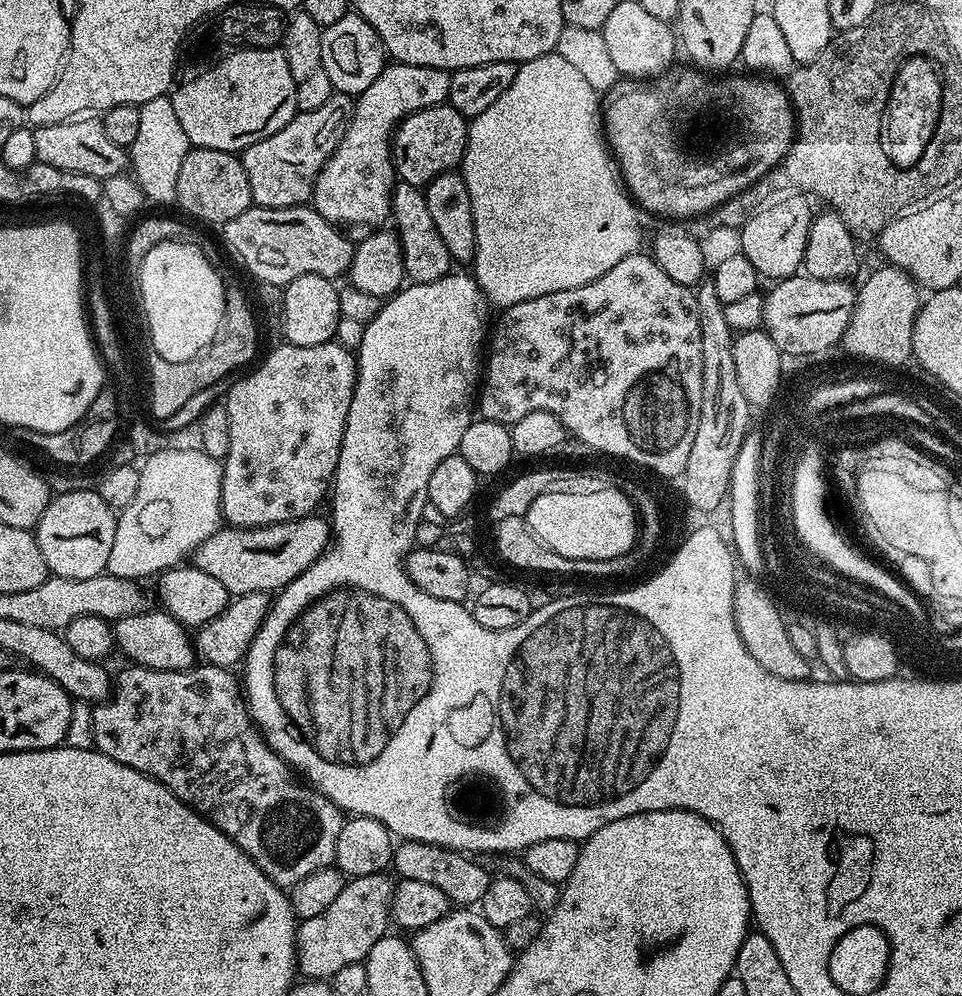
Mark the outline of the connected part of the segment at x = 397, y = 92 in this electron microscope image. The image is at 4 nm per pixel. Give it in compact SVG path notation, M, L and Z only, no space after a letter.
M399 62L389 63L382 70L382 74L378 74L378 78L374 78L374 82L370 82L370 86L366 91L361 92L359 96L355 97L354 107L352 109L352 117L348 123L348 129L344 131L344 136L338 142L338 146L334 150L334 154L324 164L323 170L320 172L319 178L316 180L316 185L312 191L312 199L310 201L311 207L315 208L320 213L322 218L326 218L328 224L335 224L337 226L344 224L376 224L372 226L380 226L385 219L386 221L392 215L392 189L397 183L398 177L396 174L396 167L392 164L392 133L395 132L397 126L403 122L410 114L414 114L418 110L426 110L435 104L443 104L448 98L448 87L450 86L450 75L445 69L431 68L430 66L410 66L409 64L402 64Z

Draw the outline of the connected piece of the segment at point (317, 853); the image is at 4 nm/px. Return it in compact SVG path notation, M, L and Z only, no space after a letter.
M204 664L187 668L185 672L167 672L139 666L124 666L114 680L114 699L111 702L97 704L92 708L92 733L94 734L95 751L114 758L114 762L122 762L122 766L130 766L150 778L154 778L166 790L170 790L183 804L190 806L199 816L209 820L222 834L226 834L243 852L266 873L275 884L291 886L298 883L306 874L314 874L314 870L327 868L335 861L338 834L346 819L345 813L329 796L324 796L318 789L305 782L260 735L260 729L252 723L248 715L246 697L242 691L239 679L232 677L233 673L227 668L219 668L213 664Z

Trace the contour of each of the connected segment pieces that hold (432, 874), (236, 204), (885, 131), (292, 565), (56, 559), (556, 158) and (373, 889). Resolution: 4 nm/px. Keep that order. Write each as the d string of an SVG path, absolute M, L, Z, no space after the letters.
M400 840L392 853L391 867L396 868L395 875L400 880L426 882L446 894L449 902L456 906L476 906L481 903L488 889L490 873L479 864L479 859L471 855L455 852L430 842Z
M189 147L186 158L182 158L182 170L178 170L176 204L184 207L196 220L204 224L228 224L238 214L253 207L250 194L250 178L242 166L239 155L234 152Z
M923 54L911 56L895 69L880 129L882 150L886 150L886 158L890 158L890 162L900 168L909 168L922 158L926 142L930 142L934 126L938 126L943 89L942 76L937 65Z
M320 514L287 520L281 524L267 524L261 528L233 528L222 526L195 550L194 564L218 578L233 597L251 592L275 593L302 574L324 553L332 539L332 526Z
M80 488L77 492L53 495L34 529L36 541L42 550L42 558L46 558L49 573L62 578L94 578L101 575L107 569L110 550L114 550L117 519L117 513L113 508L102 502L99 491L87 492L86 489Z
M565 25L558 36L555 52L547 52L545 56L539 56L519 65L514 74L514 82L510 82L510 87L487 110L482 110L482 114L471 117L462 175L466 182L466 190L470 194L470 206L474 210L474 234L476 235L474 275L489 305L496 307L497 304L497 309L503 310L518 302L538 298L542 294L554 294L558 290L574 290L578 286L586 286L602 278L606 270L614 270L614 266L618 266L622 258L633 255L639 249L636 247L640 244L641 213L632 197L628 195L624 181L621 180L609 153L602 127L602 100L601 97L596 97L596 92L606 94L619 78L617 66L607 52L606 40L599 29Z
M383 871L378 874L351 877L345 883L342 894L338 894L337 900L327 910L322 910L322 914L314 914L314 918L309 920L299 921L296 929L296 966L301 977L324 980L338 974L342 966L367 961L374 942L381 940L390 928L394 880L388 875L387 871Z

